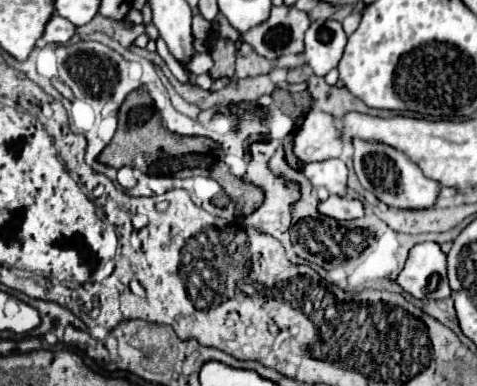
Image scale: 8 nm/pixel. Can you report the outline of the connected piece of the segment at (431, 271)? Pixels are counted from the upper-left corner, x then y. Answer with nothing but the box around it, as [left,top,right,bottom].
[397,242,451,300]

